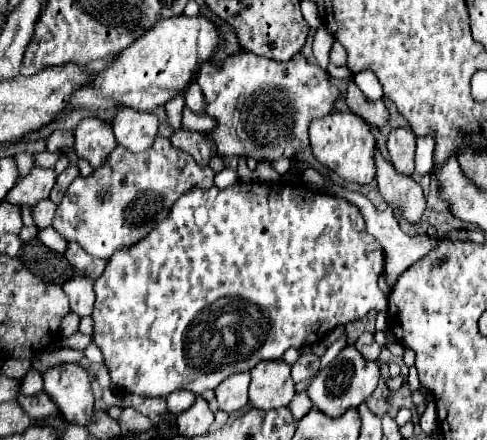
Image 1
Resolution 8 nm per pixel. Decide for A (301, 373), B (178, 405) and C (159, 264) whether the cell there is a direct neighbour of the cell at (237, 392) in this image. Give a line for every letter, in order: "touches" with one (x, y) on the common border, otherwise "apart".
A: apart
B: apart
C: touches (228, 376)

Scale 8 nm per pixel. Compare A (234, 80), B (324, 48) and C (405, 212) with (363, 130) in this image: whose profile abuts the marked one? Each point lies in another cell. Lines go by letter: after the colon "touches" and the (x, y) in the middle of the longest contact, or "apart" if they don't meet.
A: touches (312, 122)
B: apart
C: touches (376, 165)

